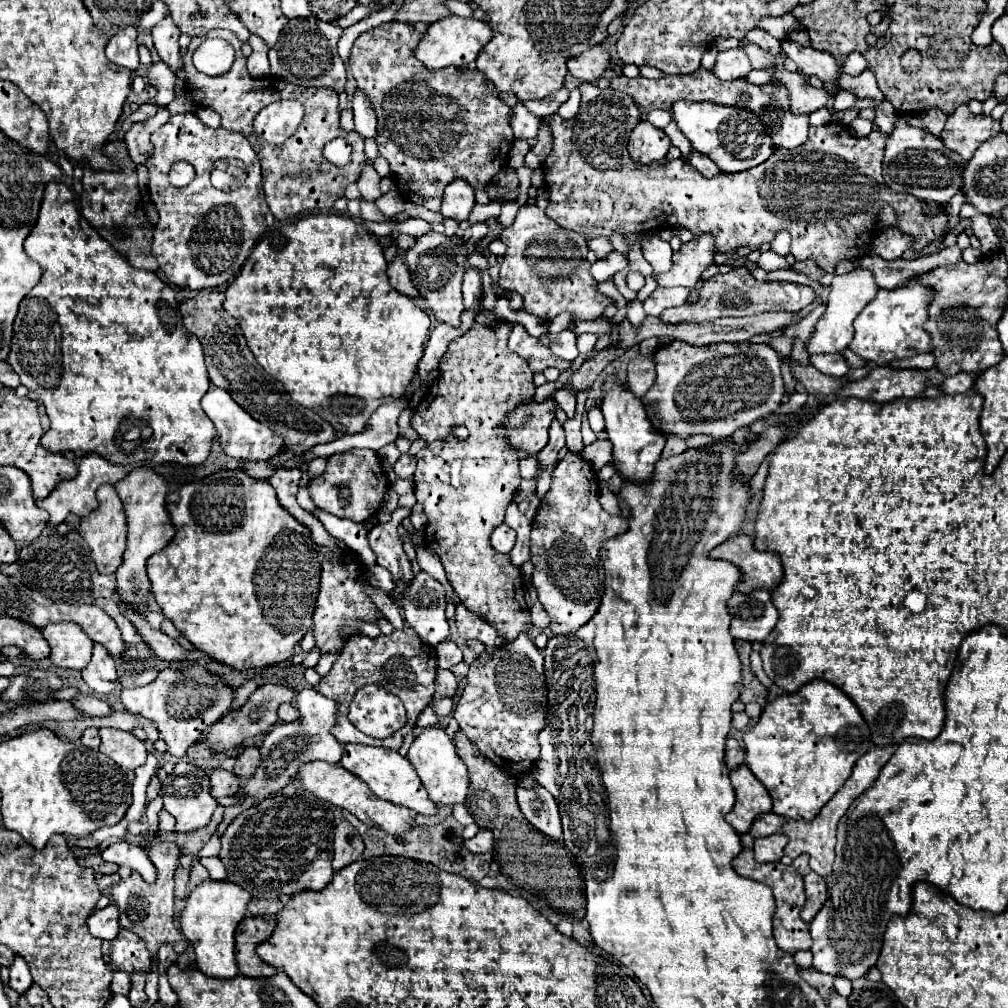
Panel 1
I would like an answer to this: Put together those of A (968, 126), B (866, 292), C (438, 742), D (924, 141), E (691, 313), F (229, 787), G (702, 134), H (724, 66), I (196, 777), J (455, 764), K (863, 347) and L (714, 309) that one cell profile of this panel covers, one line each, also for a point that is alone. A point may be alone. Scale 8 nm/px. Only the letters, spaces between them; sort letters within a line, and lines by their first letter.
A
B
C J
D
E L
F
G
H
I
K

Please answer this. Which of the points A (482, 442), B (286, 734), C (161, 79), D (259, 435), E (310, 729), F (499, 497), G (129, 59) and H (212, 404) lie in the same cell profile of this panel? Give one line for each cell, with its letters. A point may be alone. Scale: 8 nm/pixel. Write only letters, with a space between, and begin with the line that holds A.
A F
B E
C
D H
G

